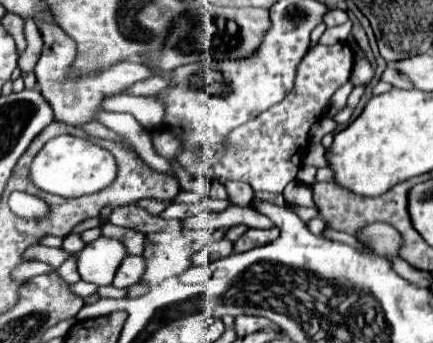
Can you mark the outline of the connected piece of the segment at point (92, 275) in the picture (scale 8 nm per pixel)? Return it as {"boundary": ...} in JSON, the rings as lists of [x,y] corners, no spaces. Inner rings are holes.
{"boundary":[[[97,238],[75,256],[77,272],[85,282],[107,286],[113,282],[113,276],[125,256],[125,246],[119,240]]]}

